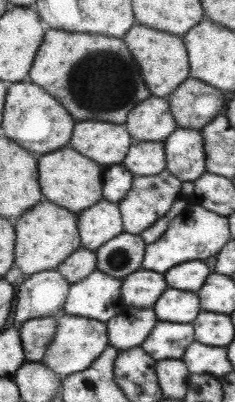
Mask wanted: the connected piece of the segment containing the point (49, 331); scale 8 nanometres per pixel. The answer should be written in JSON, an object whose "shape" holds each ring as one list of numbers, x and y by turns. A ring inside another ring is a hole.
{"shape":[[59,315,52,317,33,318,21,323,19,326,19,338,23,347,23,356,27,362,41,362,43,353,49,345,49,341,55,335,55,325,57,325]]}

